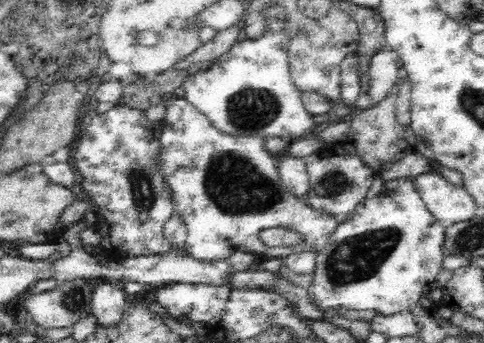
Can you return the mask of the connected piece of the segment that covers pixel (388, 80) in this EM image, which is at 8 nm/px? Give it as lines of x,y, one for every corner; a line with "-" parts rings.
387,46
376,51
371,61
368,78
370,87
367,94
371,96
371,104
374,105
381,102
389,89
396,84
403,61
399,53

